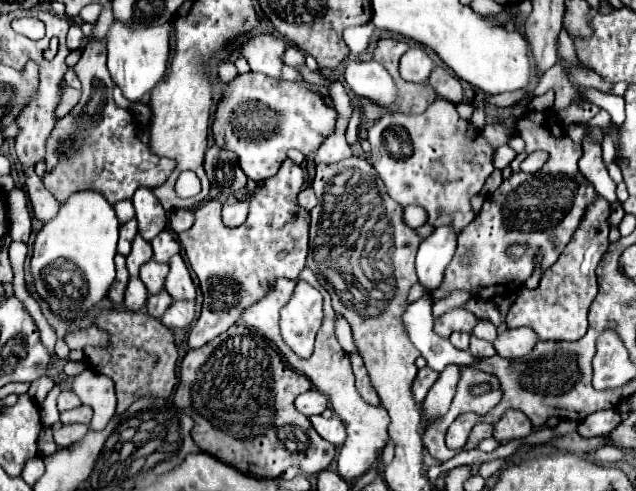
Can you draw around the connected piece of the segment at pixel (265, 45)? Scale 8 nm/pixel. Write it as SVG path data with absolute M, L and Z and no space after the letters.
M255 34L241 44L241 54L249 60L253 72L267 74L271 78L281 78L283 52L287 44L283 38L273 34Z

